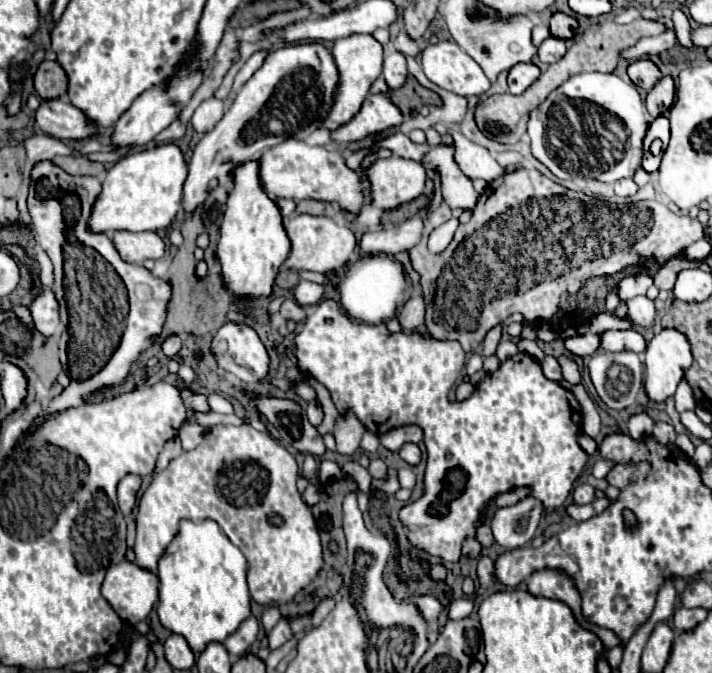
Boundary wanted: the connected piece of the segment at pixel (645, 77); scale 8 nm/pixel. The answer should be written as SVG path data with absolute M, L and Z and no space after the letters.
M650 60L632 62L628 66L628 76L638 88L644 88L644 90L652 90L654 84L663 77L660 70L658 70L658 66Z

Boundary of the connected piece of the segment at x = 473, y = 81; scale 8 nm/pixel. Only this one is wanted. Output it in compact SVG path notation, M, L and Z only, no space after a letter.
M442 40L422 50L422 70L430 82L460 96L482 96L490 82L482 68L456 44Z

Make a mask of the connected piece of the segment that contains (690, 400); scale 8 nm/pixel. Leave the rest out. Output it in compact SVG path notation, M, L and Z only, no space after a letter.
M684 380L678 384L678 390L674 394L674 402L676 402L676 410L678 412L686 412L686 410L694 410L696 408L696 402L694 402L694 396L692 396L692 388Z

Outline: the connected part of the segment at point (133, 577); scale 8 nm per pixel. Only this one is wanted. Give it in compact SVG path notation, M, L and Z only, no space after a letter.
M124 560L106 572L102 596L128 626L134 626L146 620L158 600L156 584L156 574Z

